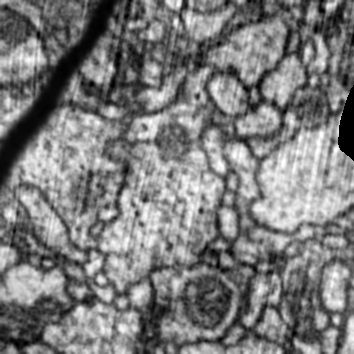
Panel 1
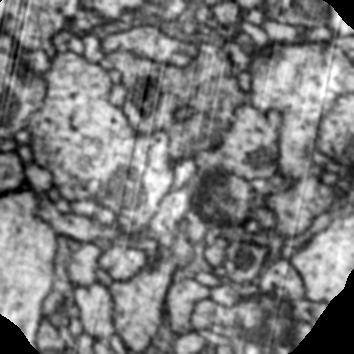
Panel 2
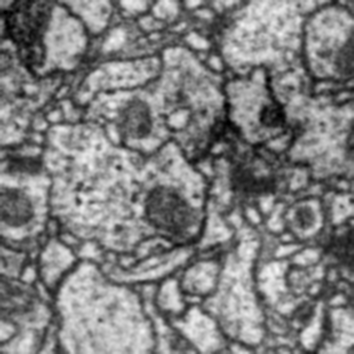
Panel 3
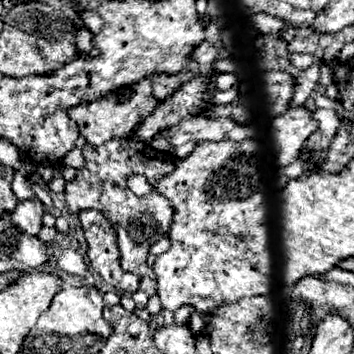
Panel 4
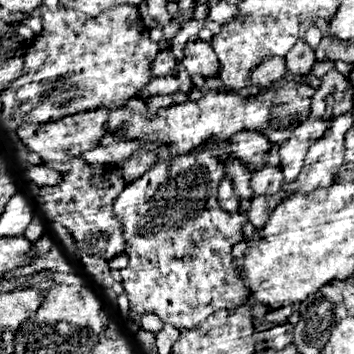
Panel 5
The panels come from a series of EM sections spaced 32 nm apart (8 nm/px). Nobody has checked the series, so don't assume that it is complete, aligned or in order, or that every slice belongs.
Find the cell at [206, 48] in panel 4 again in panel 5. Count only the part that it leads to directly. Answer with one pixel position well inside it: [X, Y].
[162, 66]

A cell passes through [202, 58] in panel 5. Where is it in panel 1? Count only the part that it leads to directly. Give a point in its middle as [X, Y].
[134, 12]

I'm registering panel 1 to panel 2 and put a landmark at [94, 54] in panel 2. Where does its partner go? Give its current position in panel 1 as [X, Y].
[94, 258]

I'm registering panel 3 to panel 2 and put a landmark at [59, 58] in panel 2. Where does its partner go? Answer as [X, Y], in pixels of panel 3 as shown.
[43, 135]

